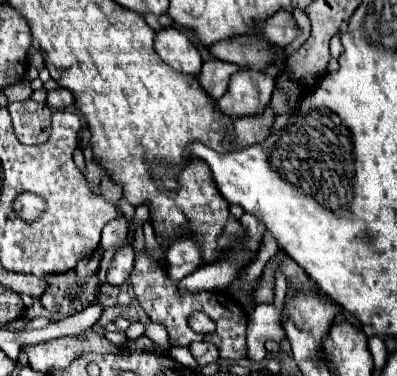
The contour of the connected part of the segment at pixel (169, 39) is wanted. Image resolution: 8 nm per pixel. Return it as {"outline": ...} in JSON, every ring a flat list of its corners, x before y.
{"outline":[[166,27,156,33,154,49,164,63,168,63,172,69,180,73,198,75,202,69,200,51,192,45,190,39,184,39,182,31,174,27]]}

